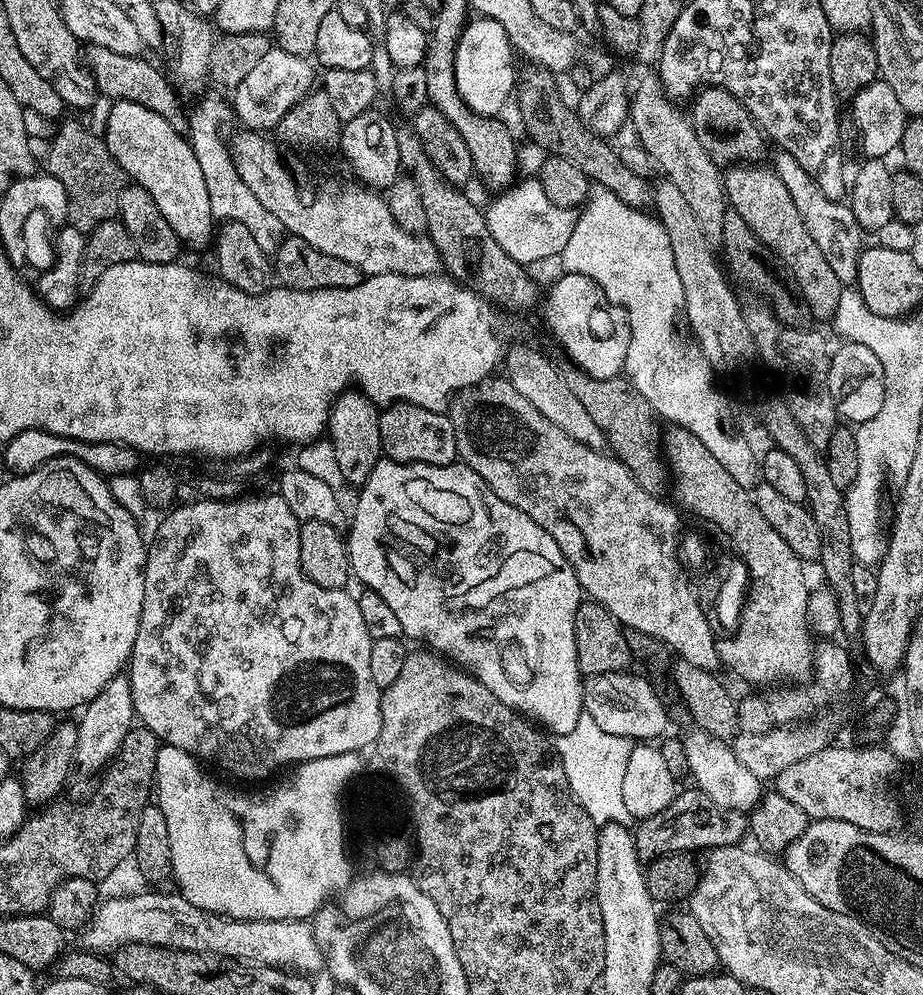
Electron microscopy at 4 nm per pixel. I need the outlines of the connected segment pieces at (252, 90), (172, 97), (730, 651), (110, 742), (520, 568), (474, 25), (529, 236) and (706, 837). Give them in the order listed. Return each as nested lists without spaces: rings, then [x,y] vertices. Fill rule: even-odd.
[[[273,46],[262,59],[250,69],[250,74],[238,82],[231,93],[230,103],[235,119],[241,120],[248,130],[272,130],[283,118],[286,110],[290,110],[298,101],[313,91],[311,59],[294,54],[286,54],[286,50]]]
[[[91,46],[86,52],[86,63],[92,71],[92,77],[96,79],[96,90],[101,97],[109,96],[109,101],[112,102],[118,100],[138,102],[138,106],[146,106],[146,110],[162,114],[162,118],[166,118],[166,122],[170,122],[174,130],[184,132],[186,116],[182,110],[180,113],[180,104],[176,101],[177,89],[163,67],[155,68],[150,61],[144,59],[143,55],[114,54],[114,50],[106,50],[102,46]]]
[[[675,426],[667,430],[662,436],[662,455],[671,472],[670,495],[685,513],[697,512],[702,519],[716,524],[748,568],[747,596],[737,628],[725,635],[725,640],[723,637],[716,641],[721,665],[748,684],[780,686],[785,682],[804,682],[814,670],[814,636],[808,627],[810,583],[804,577],[805,561],[762,518],[753,493],[734,482],[730,470],[694,434]]]
[[[119,674],[110,682],[106,682],[104,689],[84,705],[79,716],[80,720],[78,719],[76,724],[78,746],[74,768],[77,773],[81,772],[84,776],[94,775],[95,777],[107,769],[108,763],[118,754],[126,734],[134,727],[136,711],[127,675]]]
[[[382,458],[370,470],[370,478],[359,489],[360,497],[356,500],[356,513],[352,516],[352,533],[347,533],[348,563],[353,577],[364,583],[367,591],[379,594],[394,610],[398,622],[402,622],[404,636],[409,641],[421,640],[421,645],[447,658],[451,663],[470,673],[494,698],[498,698],[507,708],[513,708],[521,716],[535,722],[541,729],[552,734],[566,733],[578,724],[579,716],[584,711],[584,680],[578,666],[577,650],[574,646],[574,618],[582,602],[580,583],[575,570],[562,554],[558,542],[534,522],[522,510],[502,502],[489,490],[486,482],[474,474],[467,464],[457,462],[446,466],[429,464],[400,464],[396,460]]]
[[[478,16],[465,25],[455,48],[455,84],[472,112],[495,117],[515,93],[518,72],[513,68],[515,49],[498,22]]]
[[[538,182],[532,184],[513,183],[511,186],[497,191],[483,209],[486,226],[494,236],[494,242],[510,256],[514,262],[525,266],[533,266],[539,260],[559,257],[561,250],[570,242],[570,234],[574,234],[576,217],[575,208],[554,206],[550,198],[546,198],[546,190]]]
[[[688,786],[688,789],[677,791],[675,798],[670,802],[670,806],[666,806],[666,810],[658,810],[658,814],[643,817],[639,821],[640,824],[634,828],[636,838],[636,849],[640,855],[641,861],[651,862],[659,856],[671,856],[673,854],[692,854],[695,848],[704,848],[703,850],[711,850],[714,848],[731,848],[741,843],[743,836],[749,835],[748,816],[739,808],[723,808],[718,806],[718,802],[714,802],[714,798],[710,798],[706,794],[702,794],[699,788]]]

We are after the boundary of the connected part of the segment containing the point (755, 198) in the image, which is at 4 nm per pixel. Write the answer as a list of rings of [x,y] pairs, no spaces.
[[[741,162],[723,173],[727,207],[742,217],[772,256],[780,256],[781,262],[792,275],[791,283],[795,291],[802,297],[803,303],[808,305],[813,317],[817,321],[831,321],[842,287],[838,274],[830,270],[822,250],[818,250],[814,238],[810,238],[810,230],[806,230],[776,169],[771,166],[763,168],[764,166],[760,162]]]

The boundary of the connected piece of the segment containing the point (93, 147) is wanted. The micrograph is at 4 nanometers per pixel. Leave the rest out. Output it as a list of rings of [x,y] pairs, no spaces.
[[[65,119],[56,129],[55,136],[47,145],[47,175],[53,176],[65,188],[68,195],[67,223],[82,233],[89,233],[96,225],[120,215],[122,190],[130,181],[122,166],[110,154],[103,135],[91,132],[76,120]]]

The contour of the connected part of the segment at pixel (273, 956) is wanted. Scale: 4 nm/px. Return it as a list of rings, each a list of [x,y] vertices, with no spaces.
[[[148,890],[137,896],[116,896],[97,903],[92,919],[84,925],[83,947],[97,954],[112,954],[124,943],[146,943],[152,947],[173,948],[176,951],[206,952],[245,964],[276,967],[294,973],[313,974],[325,967],[326,961],[311,923],[303,920],[235,920],[207,912],[186,898],[164,890]]]

